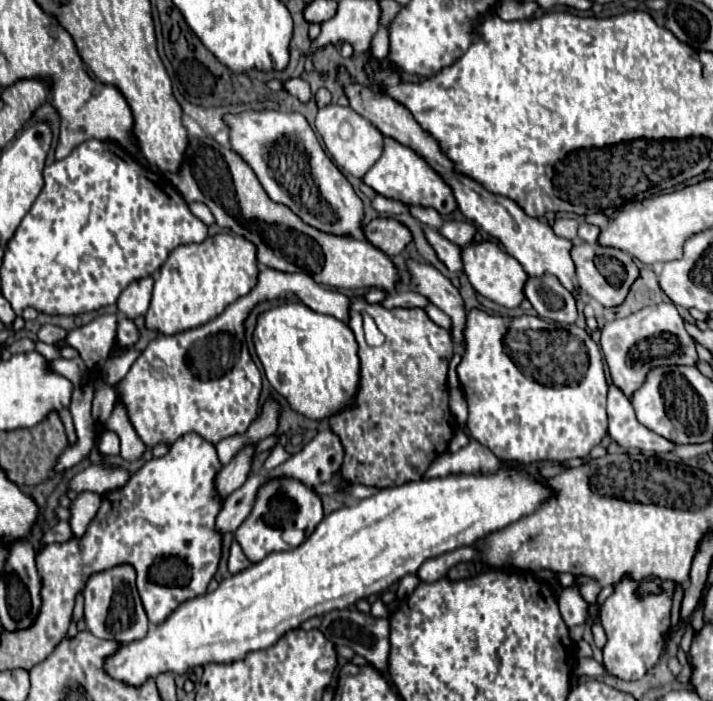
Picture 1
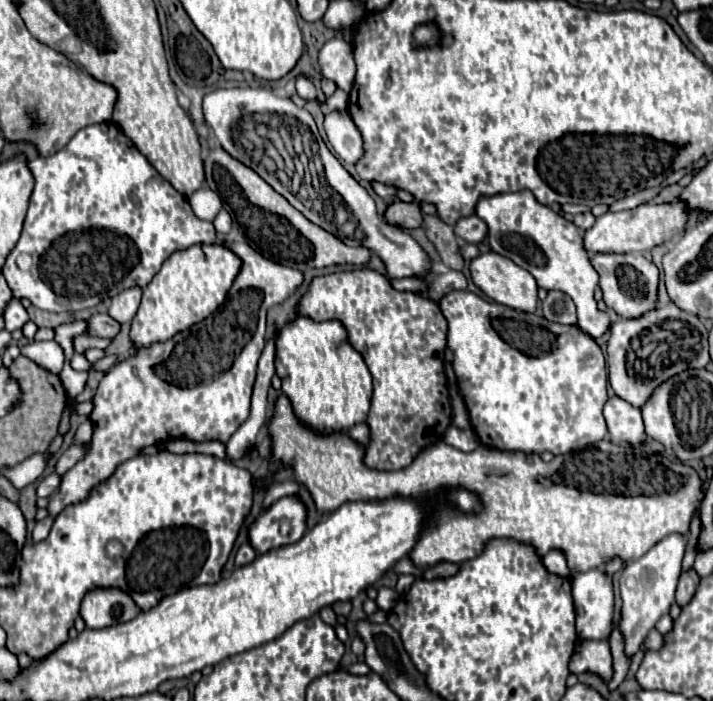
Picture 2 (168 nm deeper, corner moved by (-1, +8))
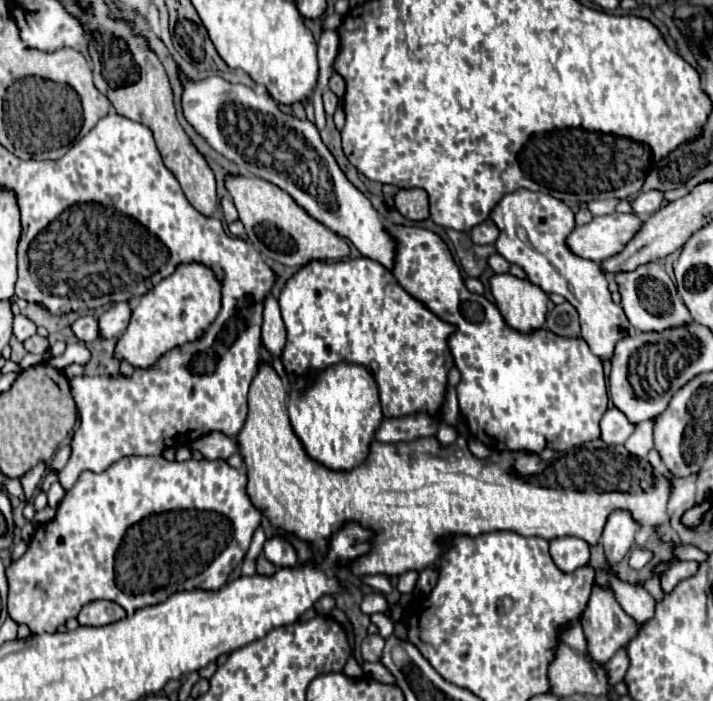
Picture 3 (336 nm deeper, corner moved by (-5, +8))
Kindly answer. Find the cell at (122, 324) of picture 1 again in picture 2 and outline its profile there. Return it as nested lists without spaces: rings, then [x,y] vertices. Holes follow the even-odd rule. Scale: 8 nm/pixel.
[[[96,313],[88,319],[90,323],[90,335],[92,337],[116,337],[120,333],[120,323],[112,319],[108,313]]]

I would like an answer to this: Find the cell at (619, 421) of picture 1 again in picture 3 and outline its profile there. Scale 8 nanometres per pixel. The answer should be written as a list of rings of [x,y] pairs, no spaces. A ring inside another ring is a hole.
[[[610,407],[602,421],[600,421],[600,439],[606,445],[618,445],[624,443],[634,431],[634,425],[630,425],[630,421],[626,421],[626,415],[614,407]]]

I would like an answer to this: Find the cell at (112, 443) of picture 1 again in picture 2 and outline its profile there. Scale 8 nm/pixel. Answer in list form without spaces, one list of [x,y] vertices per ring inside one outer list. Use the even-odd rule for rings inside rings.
[[[72,445],[62,457],[60,457],[60,461],[58,461],[58,465],[56,465],[56,473],[60,473],[60,475],[64,475],[68,469],[72,469],[78,461],[82,461],[84,459],[84,455],[88,453],[88,445]]]

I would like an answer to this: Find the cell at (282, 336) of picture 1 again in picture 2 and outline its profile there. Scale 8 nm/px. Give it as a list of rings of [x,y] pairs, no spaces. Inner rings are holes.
[[[296,315],[282,329],[276,339],[276,375],[282,379],[282,393],[292,401],[298,419],[316,431],[346,431],[350,425],[364,423],[372,397],[372,375],[362,355],[350,345],[348,331],[340,321],[314,321],[306,315]]]

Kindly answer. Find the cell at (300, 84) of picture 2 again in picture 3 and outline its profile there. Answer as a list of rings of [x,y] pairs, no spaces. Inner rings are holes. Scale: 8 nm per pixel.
[[[326,91],[324,93],[324,109],[326,109],[326,115],[334,115],[334,111],[340,107],[340,97],[334,95],[332,91]]]

